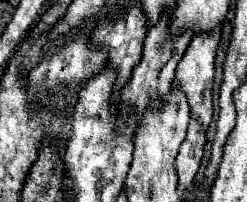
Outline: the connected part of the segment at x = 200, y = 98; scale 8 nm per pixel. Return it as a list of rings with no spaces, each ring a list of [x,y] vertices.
[[[217,26],[217,30],[209,30],[207,34],[195,34],[187,52],[183,54],[177,72],[175,72],[175,84],[179,90],[183,90],[187,94],[191,112],[201,120],[201,124],[207,128],[211,122],[211,114],[213,114],[213,102],[211,102],[211,92],[213,92],[213,76],[215,76],[215,54],[217,54],[217,46],[221,40],[221,28]]]

